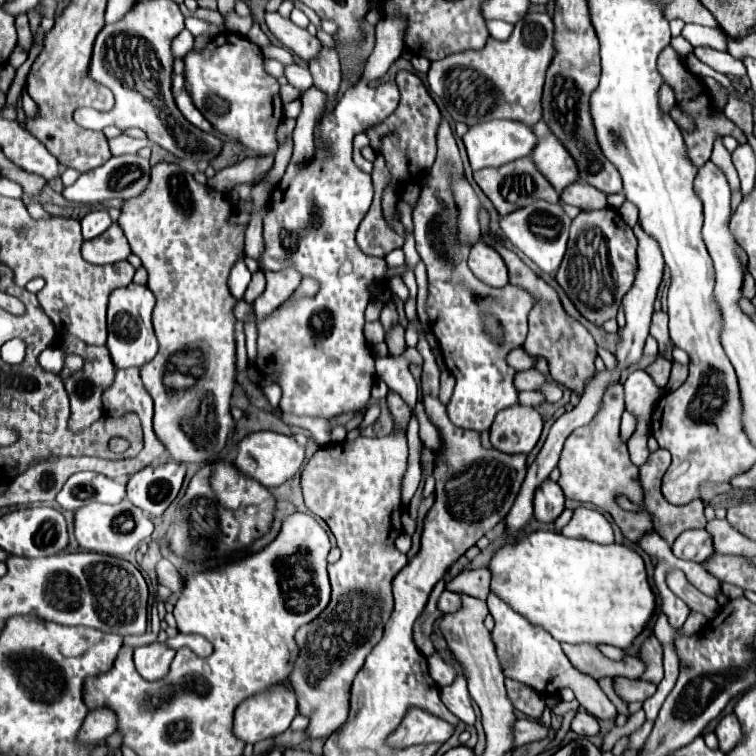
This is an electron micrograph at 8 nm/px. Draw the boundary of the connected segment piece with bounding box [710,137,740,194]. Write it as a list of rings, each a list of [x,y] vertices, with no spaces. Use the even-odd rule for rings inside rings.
[[[722,137],[716,139],[710,161],[726,175],[726,179],[728,179],[728,183],[730,183],[732,194],[736,193],[736,191],[740,191],[740,179],[738,179],[738,173],[736,173],[732,161],[730,161],[730,153],[728,153],[728,151],[724,149],[724,145],[722,145]]]

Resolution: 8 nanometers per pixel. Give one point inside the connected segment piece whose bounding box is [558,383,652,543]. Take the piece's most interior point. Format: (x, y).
(596, 468)

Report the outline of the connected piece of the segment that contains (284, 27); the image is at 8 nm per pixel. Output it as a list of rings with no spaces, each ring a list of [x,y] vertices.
[[[266,13],[266,25],[276,35],[276,39],[282,45],[286,45],[286,49],[296,53],[306,63],[310,63],[312,57],[316,57],[316,53],[320,53],[318,37],[314,37],[306,29],[294,25],[290,19],[280,17],[280,13]]]

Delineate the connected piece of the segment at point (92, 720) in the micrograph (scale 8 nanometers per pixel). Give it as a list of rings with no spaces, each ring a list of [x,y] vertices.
[[[94,709],[84,719],[84,725],[80,729],[80,743],[94,747],[108,735],[112,735],[114,729],[116,729],[116,715],[110,709]]]

